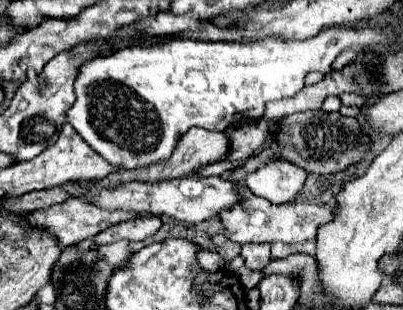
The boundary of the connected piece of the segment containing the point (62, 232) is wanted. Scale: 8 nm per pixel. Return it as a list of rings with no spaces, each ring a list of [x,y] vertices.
[[[68,199],[62,205],[54,205],[48,209],[38,209],[34,213],[28,213],[26,223],[30,223],[30,227],[46,227],[50,229],[60,245],[76,245],[84,239],[94,237],[96,233],[122,223],[122,221],[130,221],[134,217],[144,217],[144,213],[132,213],[132,211],[104,211],[102,207],[92,207],[92,203],[84,203],[84,199]]]

